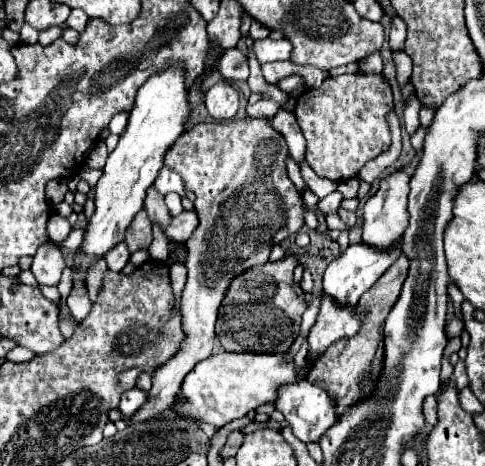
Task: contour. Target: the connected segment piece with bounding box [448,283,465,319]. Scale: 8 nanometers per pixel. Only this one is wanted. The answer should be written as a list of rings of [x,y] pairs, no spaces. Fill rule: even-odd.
[[[449,283],[448,285],[448,294],[453,302],[456,318],[461,319],[463,315],[460,309],[461,309],[461,305],[463,301],[465,300],[463,294],[460,292],[457,286],[453,283]]]

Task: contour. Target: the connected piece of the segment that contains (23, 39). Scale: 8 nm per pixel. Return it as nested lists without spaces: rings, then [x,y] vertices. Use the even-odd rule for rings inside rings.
[[[26,22],[23,23],[19,36],[20,42],[23,44],[34,45],[38,42],[38,31]]]

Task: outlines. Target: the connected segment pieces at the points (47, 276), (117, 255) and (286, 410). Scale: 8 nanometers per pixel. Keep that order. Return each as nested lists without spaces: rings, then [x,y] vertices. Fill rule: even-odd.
[[[46,244],[44,248],[40,248],[40,252],[36,252],[30,266],[40,286],[58,286],[64,268],[66,268],[66,262],[58,244]]]
[[[118,244],[116,248],[112,248],[112,252],[108,252],[108,256],[104,258],[108,268],[114,272],[122,272],[122,268],[128,264],[130,260],[130,250],[126,244]]]
[[[306,380],[280,386],[280,392],[276,396],[274,406],[288,420],[294,436],[300,438],[306,444],[308,442],[320,442],[320,438],[324,436],[324,432],[338,420],[336,412],[334,412],[334,402],[330,400],[328,392],[322,390],[322,388],[318,388],[318,386],[314,386],[314,384],[308,384]]]

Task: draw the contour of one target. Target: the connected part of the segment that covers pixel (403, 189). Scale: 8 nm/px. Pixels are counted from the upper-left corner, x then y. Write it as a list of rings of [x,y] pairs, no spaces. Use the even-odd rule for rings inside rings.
[[[404,170],[390,174],[380,182],[380,190],[364,204],[364,232],[362,232],[364,244],[384,250],[400,246],[400,238],[408,226],[408,210],[406,210],[408,192],[410,192],[410,176],[404,174]]]

